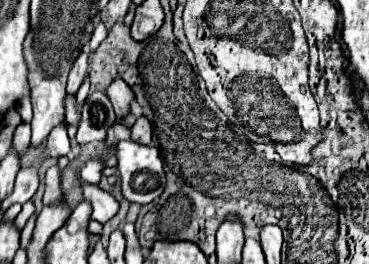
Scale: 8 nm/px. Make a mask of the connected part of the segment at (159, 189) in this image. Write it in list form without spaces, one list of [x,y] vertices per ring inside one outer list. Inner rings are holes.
[[[124,140],[124,142],[118,142],[116,156],[118,156],[118,176],[122,180],[124,198],[130,202],[138,202],[138,204],[148,204],[148,202],[158,200],[166,186],[166,176],[164,176],[162,158],[160,158],[158,148],[144,146],[132,140]],[[140,172],[150,172],[152,176],[156,176],[152,190],[148,192],[134,190],[132,180]]]

